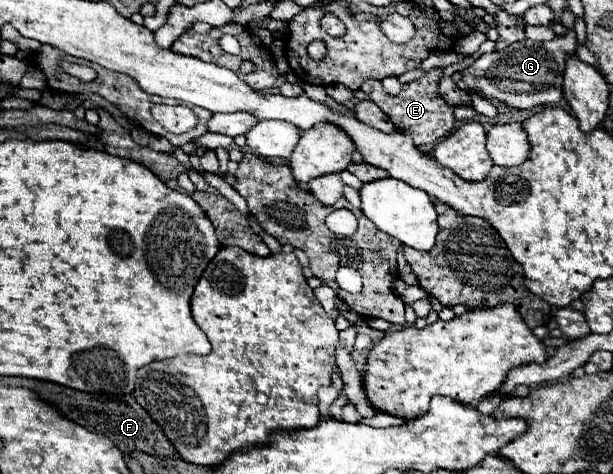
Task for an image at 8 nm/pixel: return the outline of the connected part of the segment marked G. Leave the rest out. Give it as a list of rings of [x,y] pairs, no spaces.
[[[567,29],[565,35],[555,35],[555,39],[541,43],[523,39],[509,45],[505,51],[493,51],[481,55],[467,69],[463,69],[461,75],[469,89],[515,109],[529,111],[541,105],[555,105],[561,99],[565,57],[575,51],[575,43],[577,37],[573,29]]]

